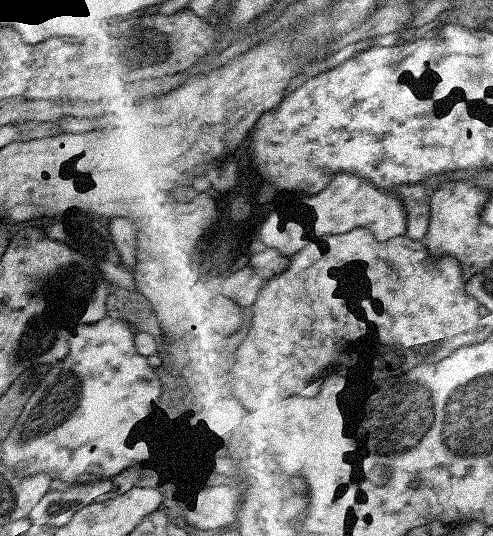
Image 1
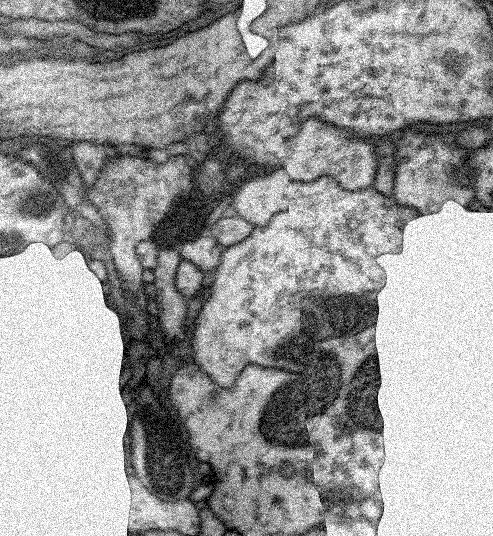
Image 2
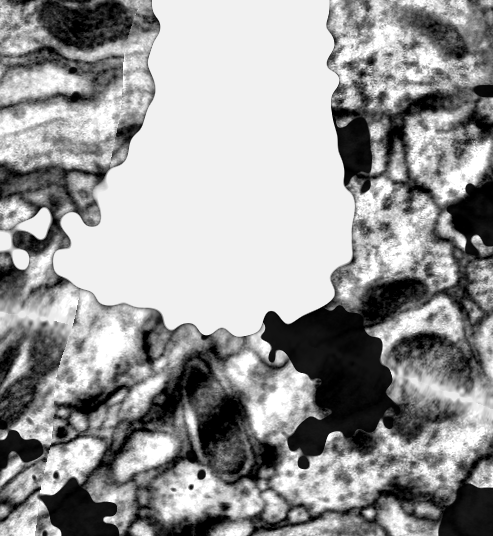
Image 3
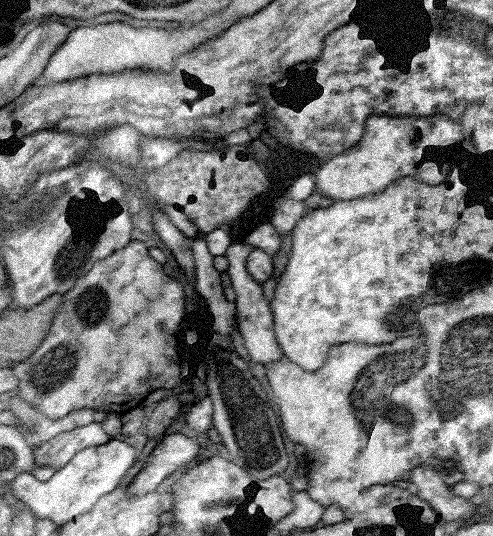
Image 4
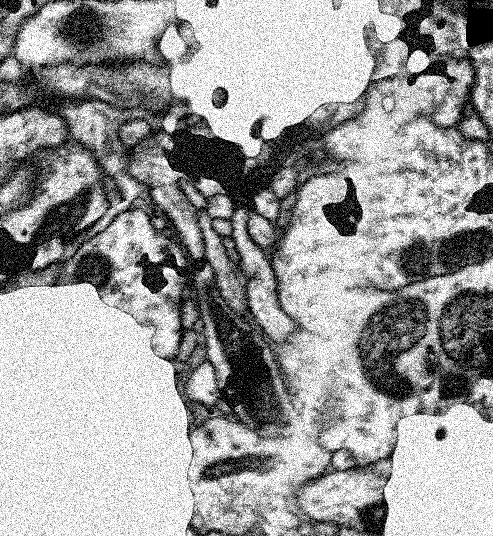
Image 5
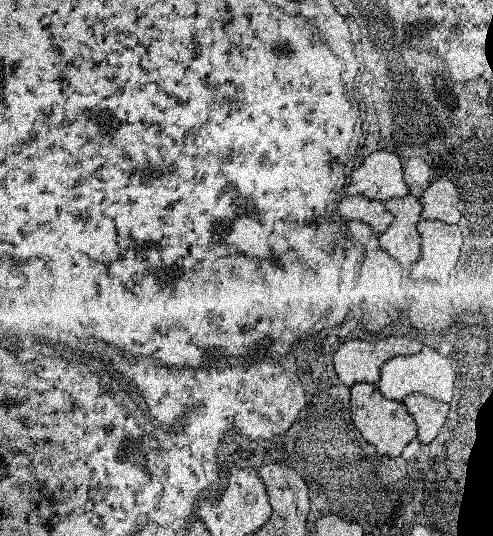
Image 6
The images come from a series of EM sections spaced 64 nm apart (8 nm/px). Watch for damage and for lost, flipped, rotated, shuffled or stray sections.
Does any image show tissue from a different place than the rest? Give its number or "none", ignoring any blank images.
6

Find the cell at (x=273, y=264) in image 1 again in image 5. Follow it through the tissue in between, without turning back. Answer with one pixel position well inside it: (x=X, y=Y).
(x=283, y=181)

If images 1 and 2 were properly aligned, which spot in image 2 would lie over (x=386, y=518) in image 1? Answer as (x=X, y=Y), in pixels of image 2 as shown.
(x=287, y=513)

